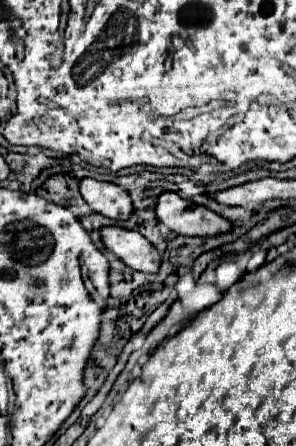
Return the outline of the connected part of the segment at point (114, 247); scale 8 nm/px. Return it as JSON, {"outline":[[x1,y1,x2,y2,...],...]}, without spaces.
{"outline":[[101,227,99,233,107,251,117,255,127,267,143,273,159,269,159,253,141,233,123,227]]}

